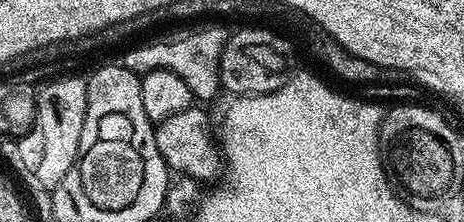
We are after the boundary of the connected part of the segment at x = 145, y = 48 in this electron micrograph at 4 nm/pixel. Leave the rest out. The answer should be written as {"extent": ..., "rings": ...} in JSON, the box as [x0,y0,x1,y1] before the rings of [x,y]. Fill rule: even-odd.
{"extent":[122,27,226,100],"rings":[[[200,27],[197,31],[188,31],[177,39],[156,39],[153,43],[140,43],[132,47],[122,58],[122,65],[135,75],[143,76],[151,71],[169,71],[182,77],[186,89],[190,89],[193,100],[212,99],[221,94],[220,62],[226,31],[220,27]]]}

